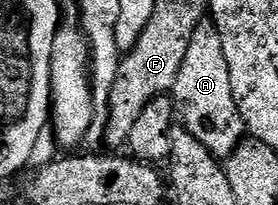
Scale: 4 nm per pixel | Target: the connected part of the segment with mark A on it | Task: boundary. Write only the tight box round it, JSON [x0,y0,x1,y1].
[174,20,246,160]

